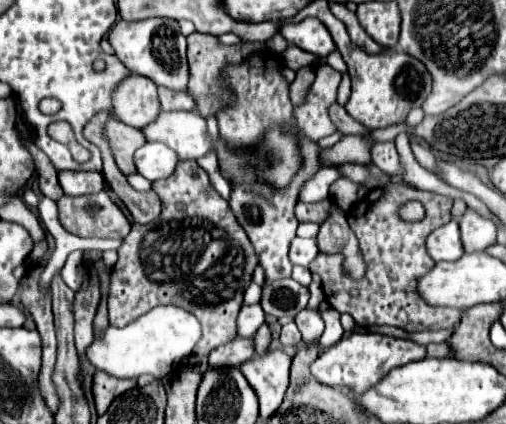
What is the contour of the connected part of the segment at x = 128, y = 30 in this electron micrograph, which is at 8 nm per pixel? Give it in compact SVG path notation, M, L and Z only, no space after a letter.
M147 18L139 22L119 20L109 32L109 44L115 56L125 64L131 74L147 76L157 86L167 86L171 90L187 90L189 66L187 66L187 44L179 30L179 22L169 18Z

